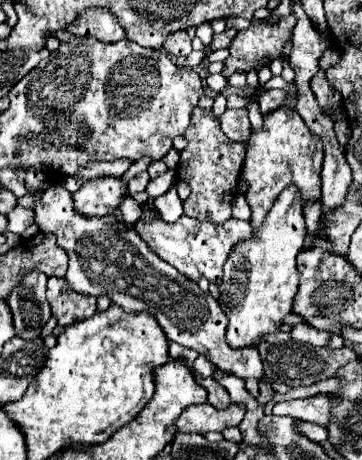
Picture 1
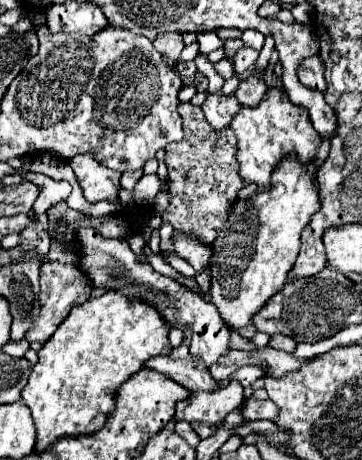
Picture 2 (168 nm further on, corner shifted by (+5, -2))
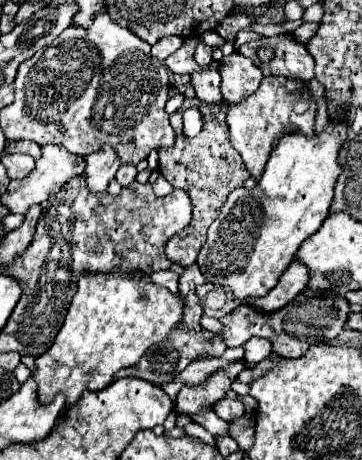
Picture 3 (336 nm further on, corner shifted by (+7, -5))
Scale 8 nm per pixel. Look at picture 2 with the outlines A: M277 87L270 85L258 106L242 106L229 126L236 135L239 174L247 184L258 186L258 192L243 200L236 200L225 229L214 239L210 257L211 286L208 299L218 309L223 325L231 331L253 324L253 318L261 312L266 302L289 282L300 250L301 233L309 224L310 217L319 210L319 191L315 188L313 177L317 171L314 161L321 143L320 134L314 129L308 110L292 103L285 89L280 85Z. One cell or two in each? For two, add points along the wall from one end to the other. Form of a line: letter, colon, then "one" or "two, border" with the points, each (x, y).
A: two, border (313, 162), (298, 162), (289, 155), (271, 173), (271, 183), (258, 192)

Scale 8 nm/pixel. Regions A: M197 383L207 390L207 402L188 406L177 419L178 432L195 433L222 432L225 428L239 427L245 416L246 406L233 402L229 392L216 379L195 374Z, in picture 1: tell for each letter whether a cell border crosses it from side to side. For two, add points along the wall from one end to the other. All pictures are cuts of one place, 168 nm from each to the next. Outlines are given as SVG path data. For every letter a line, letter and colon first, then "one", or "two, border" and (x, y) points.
A: two, border (232, 401), (222, 408), (206, 402)

